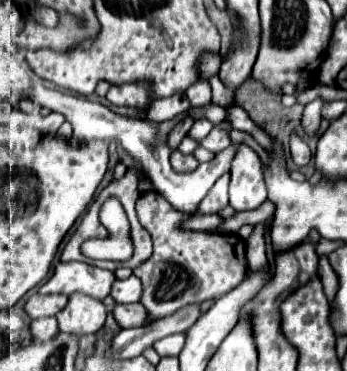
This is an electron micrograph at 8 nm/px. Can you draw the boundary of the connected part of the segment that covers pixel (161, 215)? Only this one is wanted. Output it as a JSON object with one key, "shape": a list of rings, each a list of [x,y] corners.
{"shape":[[[154,191],[144,193],[138,199],[136,207],[138,207],[138,221],[150,233],[152,243],[154,243],[154,251],[152,251],[150,259],[132,271],[142,281],[142,287],[144,287],[140,303],[148,311],[148,321],[156,321],[156,319],[162,319],[166,315],[172,315],[174,311],[178,311],[184,305],[202,303],[206,299],[216,299],[220,295],[226,295],[228,291],[232,291],[232,287],[236,287],[244,281],[246,245],[240,237],[236,237],[236,235],[212,235],[208,231],[182,231],[180,221],[188,219],[190,215],[184,215],[184,213],[172,209],[172,205],[166,203],[160,197],[160,193],[154,193]]]}

